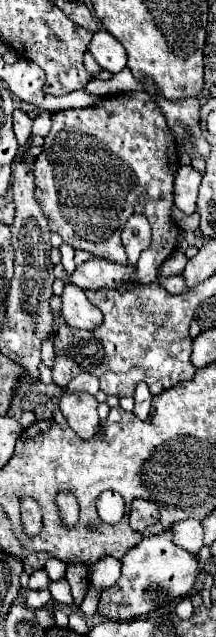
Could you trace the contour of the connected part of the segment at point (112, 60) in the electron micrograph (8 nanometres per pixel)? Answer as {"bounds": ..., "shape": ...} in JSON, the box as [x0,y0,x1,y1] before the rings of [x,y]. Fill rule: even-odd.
{"bounds":[89,30,127,74],"shape":[[[105,30],[93,34],[93,38],[89,42],[89,52],[97,60],[97,64],[103,70],[109,70],[111,74],[121,72],[125,68],[125,64],[127,64],[125,48]]]}

